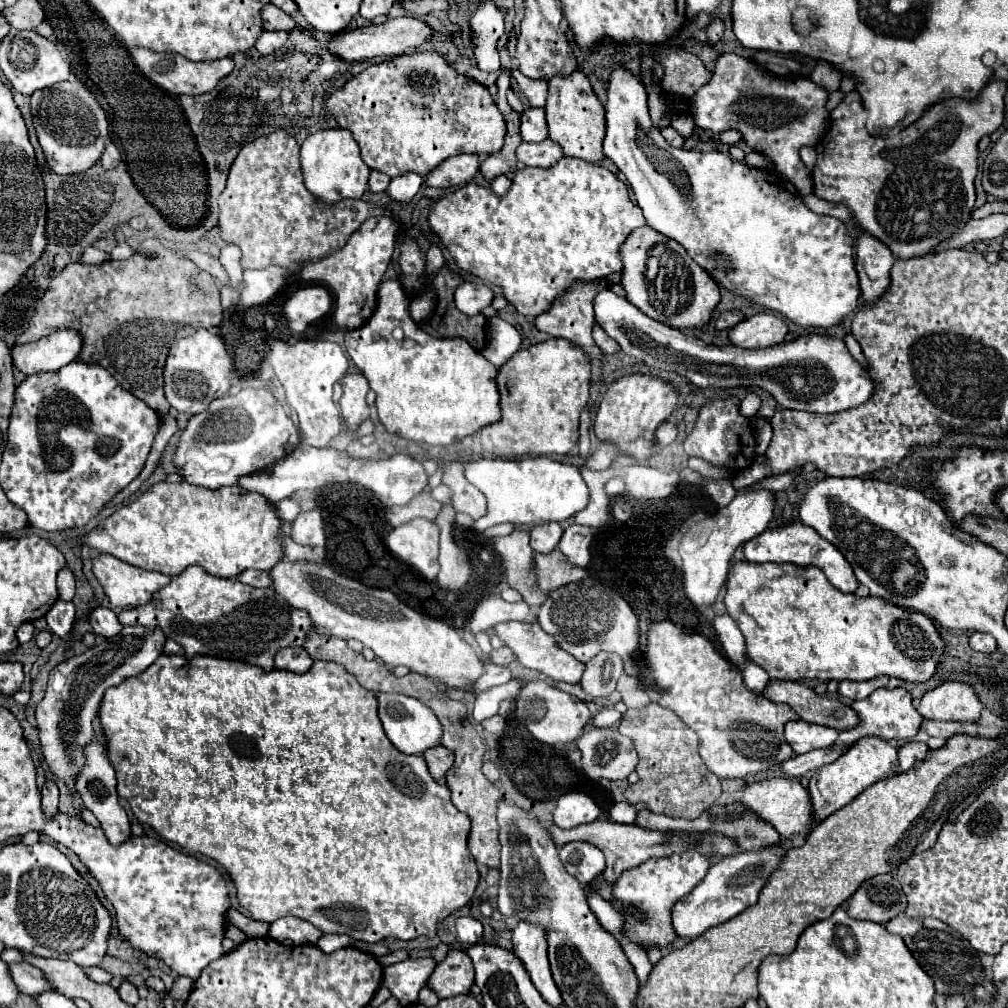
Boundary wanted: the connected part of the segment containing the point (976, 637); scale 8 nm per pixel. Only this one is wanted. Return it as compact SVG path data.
M972 633L970 635L970 647L980 653L992 653L996 651L996 641L992 635L986 633Z

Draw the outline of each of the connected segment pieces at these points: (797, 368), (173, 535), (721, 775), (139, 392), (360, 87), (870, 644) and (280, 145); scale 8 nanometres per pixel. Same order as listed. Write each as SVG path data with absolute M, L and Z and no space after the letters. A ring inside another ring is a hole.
M608 289L596 295L594 315L598 327L602 327L602 331L610 335L626 355L642 361L652 369L676 373L700 389L726 389L738 385L760 387L770 391L782 407L812 413L838 413L858 407L872 399L876 391L872 377L850 357L842 339L808 335L768 349L706 345L698 337L690 337L678 329L642 315L642 311L638 311L638 307L634 307L626 297L614 295Z
M156 483L104 519L100 529L92 529L88 535L84 535L82 545L96 549L98 553L114 555L136 567L162 571L170 577L182 573L188 565L200 565L214 577L238 577L250 567L270 571L274 563L282 559L282 545L276 537L280 523L282 521L278 519L272 503L268 503L262 495L250 493L238 485L210 491L190 483Z
M671 621L654 623L648 631L646 657L660 687L660 705L670 707L698 735L698 753L718 779L736 779L768 771L792 757L784 739L784 723L798 719L786 705L746 689L740 669L699 633L685 632Z
M146 241L126 261L66 265L62 275L50 283L38 301L36 315L30 327L16 339L16 345L36 341L62 327L76 329L84 339L82 361L100 363L124 389L148 403L156 413L166 415L170 405L162 389L162 367L170 345L200 327L216 327L220 321L220 287L216 279L170 247L158 245L158 241ZM190 279L200 281L202 289L192 293L188 287Z
M422 51L412 55L398 55L382 63L370 65L362 73L346 81L346 85L332 93L326 101L326 109L334 115L342 129L348 129L360 145L360 155L364 163L390 177L414 171L426 177L444 159L460 153L490 155L502 149L506 125L502 113L498 111L488 89L456 71L456 67L446 59L446 55L436 51Z
M738 561L728 571L724 605L736 621L748 647L750 659L764 667L770 679L794 681L866 681L890 675L906 681L928 681L944 653L944 641L932 619L922 613L904 611L878 597L856 597L842 593L816 567L798 567L794 563L750 563Z
M272 129L268 135L262 135L240 149L230 165L226 189L222 191L218 205L220 237L230 245L240 247L244 269L278 265L290 275L298 275L304 263L342 249L366 219L374 215L392 215L390 207L362 199L342 199L332 205L316 199L302 179L300 145L286 129Z

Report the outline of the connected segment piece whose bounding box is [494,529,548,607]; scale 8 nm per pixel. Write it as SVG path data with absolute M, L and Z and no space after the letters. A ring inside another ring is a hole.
M518 529L518 535L498 537L494 539L494 549L502 557L510 587L514 587L530 607L540 607L548 595L534 585L532 575L534 551L528 545L528 533Z

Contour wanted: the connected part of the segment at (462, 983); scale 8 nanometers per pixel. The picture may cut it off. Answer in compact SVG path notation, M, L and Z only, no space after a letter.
M450 949L446 959L438 963L428 979L428 987L440 997L454 997L468 993L474 985L474 965L472 959L458 949Z

